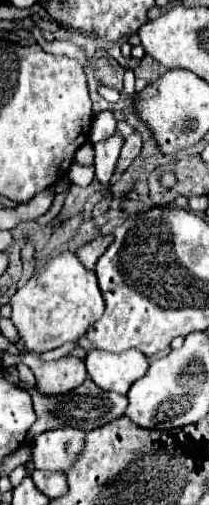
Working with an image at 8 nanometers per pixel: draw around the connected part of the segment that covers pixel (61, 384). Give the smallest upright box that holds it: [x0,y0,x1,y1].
[24,352,86,394]

